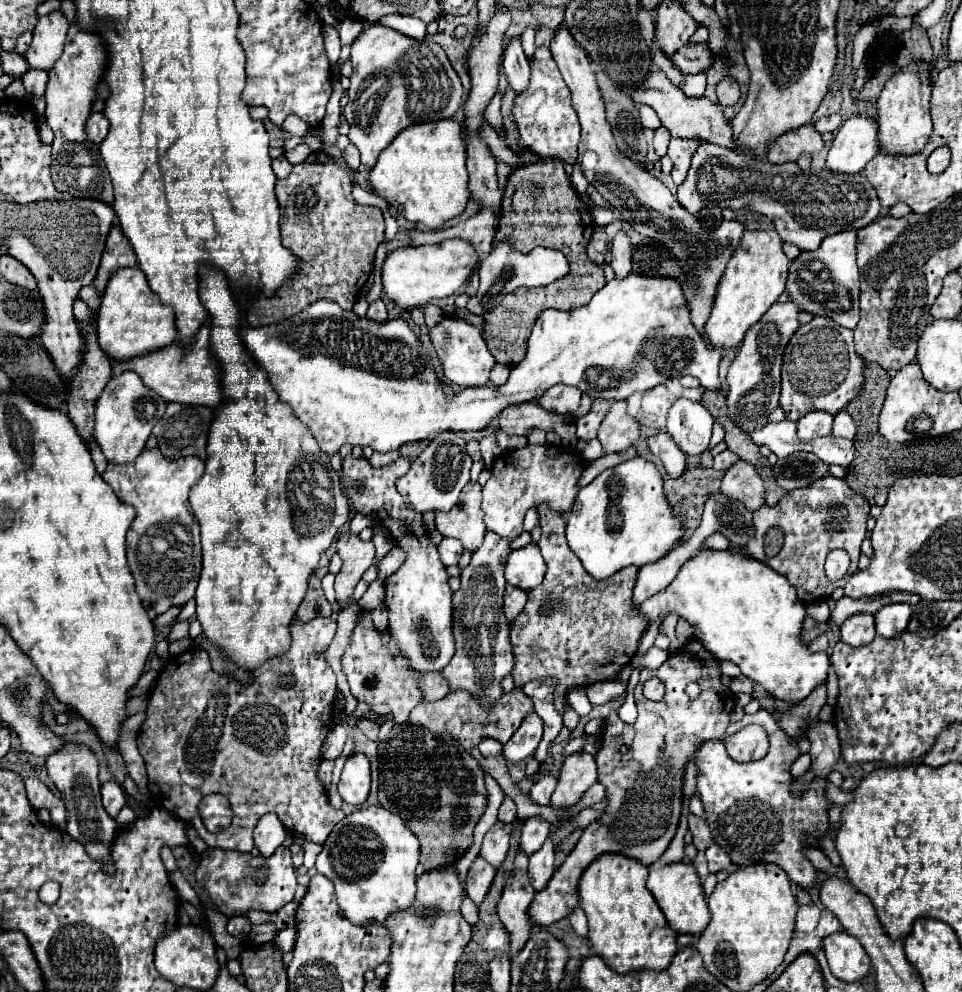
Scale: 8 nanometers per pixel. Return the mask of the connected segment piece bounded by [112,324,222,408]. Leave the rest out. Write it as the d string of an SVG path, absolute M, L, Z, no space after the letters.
M204 324L194 338L194 344L188 354L182 354L182 348L174 342L168 348L158 352L128 360L128 362L112 362L112 374L120 374L124 370L134 370L148 388L156 390L166 402L180 404L202 404L216 408L222 404L222 386L220 386L220 360L210 352L210 324Z

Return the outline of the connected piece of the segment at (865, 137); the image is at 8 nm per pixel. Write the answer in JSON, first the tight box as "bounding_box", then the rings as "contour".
{"bounding_box":[826,116,878,174],"contour":[[[852,116],[838,130],[826,156],[826,168],[832,172],[858,174],[878,154],[876,122],[868,116]]]}

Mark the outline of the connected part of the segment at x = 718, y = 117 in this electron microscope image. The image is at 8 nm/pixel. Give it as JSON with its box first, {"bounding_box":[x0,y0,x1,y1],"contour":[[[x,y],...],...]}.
{"bounding_box":[630,66,736,146],"contour":[[[654,66],[650,78],[632,88],[630,90],[630,96],[634,102],[638,104],[648,104],[656,110],[658,118],[662,120],[662,126],[670,130],[672,136],[682,136],[682,138],[700,138],[704,142],[712,142],[712,144],[720,144],[720,146],[736,146],[734,140],[732,140],[732,132],[730,132],[730,126],[728,126],[728,120],[724,120],[724,114],[722,114],[722,106],[718,104],[712,104],[706,96],[686,96],[678,86],[674,86],[670,82],[670,78],[664,74],[662,68]]]}

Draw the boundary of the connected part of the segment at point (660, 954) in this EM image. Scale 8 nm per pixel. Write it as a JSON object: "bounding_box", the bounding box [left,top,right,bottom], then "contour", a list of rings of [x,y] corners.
{"bounding_box":[578,854,676,974],"contour":[[[602,854],[584,870],[578,886],[578,906],[588,916],[592,950],[618,974],[652,968],[664,970],[676,954],[676,932],[666,922],[646,888],[648,868],[624,854]]]}

